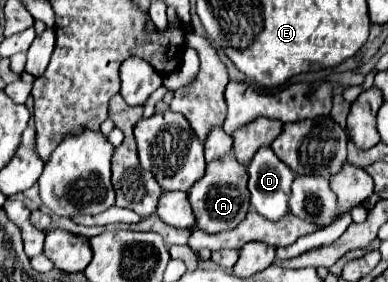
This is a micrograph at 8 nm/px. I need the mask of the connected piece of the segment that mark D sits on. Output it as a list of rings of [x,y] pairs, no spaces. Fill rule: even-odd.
[[[259,149],[247,171],[251,207],[269,221],[281,221],[281,217],[289,215],[289,195],[295,175],[277,159],[273,149]]]

